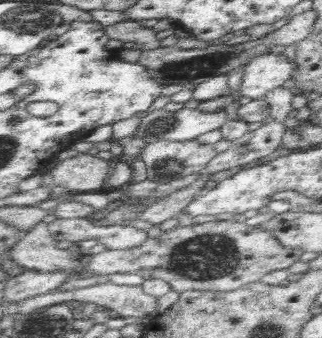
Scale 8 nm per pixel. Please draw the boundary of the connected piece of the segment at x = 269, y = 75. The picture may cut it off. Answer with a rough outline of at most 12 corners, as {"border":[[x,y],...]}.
{"border":[[283,54],[254,56],[239,94],[252,101],[282,87],[294,68]]}

